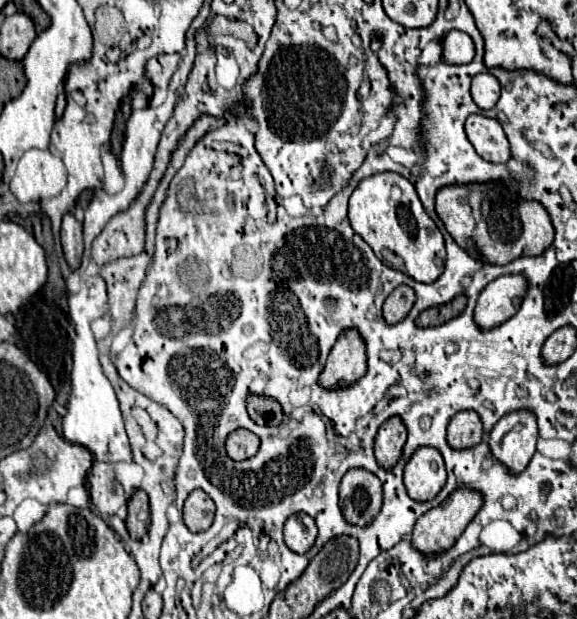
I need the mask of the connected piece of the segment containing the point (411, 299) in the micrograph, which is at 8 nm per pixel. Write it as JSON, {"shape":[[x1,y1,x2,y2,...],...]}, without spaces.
{"shape":[[399,285,391,291,391,295,385,299,383,305,383,317,389,325,399,323,403,317,407,317,407,313,411,311,415,303,415,291,407,285]]}

